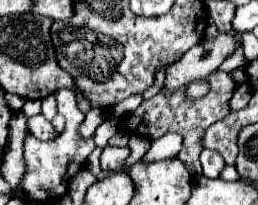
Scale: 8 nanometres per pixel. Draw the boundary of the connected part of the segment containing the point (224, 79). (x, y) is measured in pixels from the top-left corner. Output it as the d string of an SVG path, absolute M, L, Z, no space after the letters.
M213 71L207 79L209 83L209 93L205 97L199 97L199 99L189 99L185 95L187 87L181 87L177 89L177 93L159 93L147 101L143 101L135 111L131 113L125 113L123 117L119 117L119 127L129 133L129 135L139 135L139 137L147 137L147 139L159 139L161 135L169 133L169 131L175 131L179 135L183 135L183 149L181 149L182 158L180 161L185 165L189 172L195 177L202 175L202 168L199 161L201 154L201 137L205 133L205 129L209 125L213 125L215 121L227 117L231 113L229 109L229 101L237 89L237 81L227 73L227 71Z

